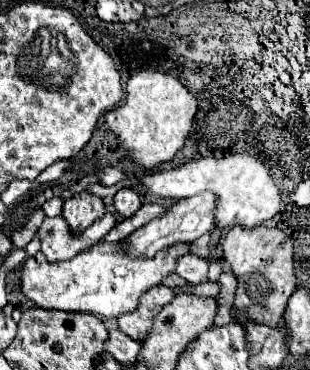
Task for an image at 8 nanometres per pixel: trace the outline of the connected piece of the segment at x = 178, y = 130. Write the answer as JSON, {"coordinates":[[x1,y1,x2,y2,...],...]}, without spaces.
{"coordinates":[[142,70,130,76,126,82,126,102,108,112,104,116,104,124,108,132,118,138,120,148,132,162,144,168,154,168,172,160,182,148,186,136,192,130,196,110,198,106,194,94,190,94,176,78,162,72]]}

